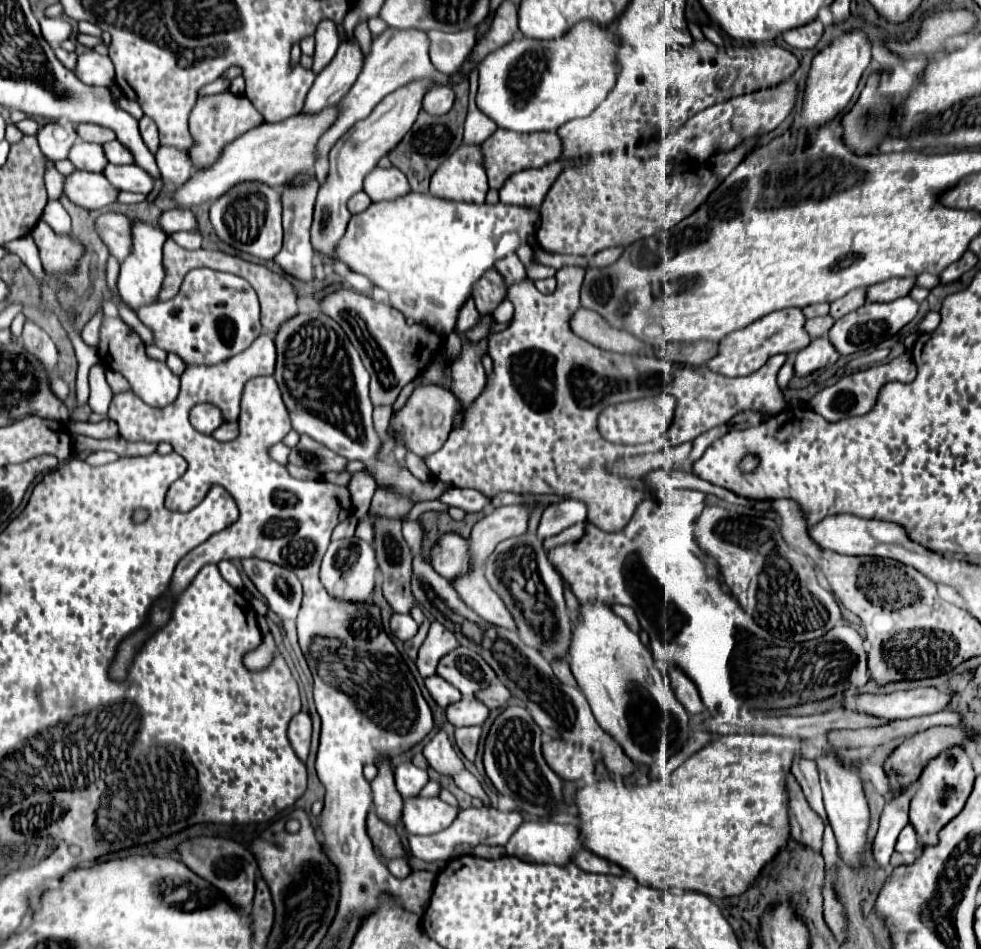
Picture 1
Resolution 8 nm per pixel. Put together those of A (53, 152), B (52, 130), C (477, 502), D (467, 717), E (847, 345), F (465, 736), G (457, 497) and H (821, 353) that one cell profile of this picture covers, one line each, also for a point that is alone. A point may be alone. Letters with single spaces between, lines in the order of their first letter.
A B
C G
D
E
F
H

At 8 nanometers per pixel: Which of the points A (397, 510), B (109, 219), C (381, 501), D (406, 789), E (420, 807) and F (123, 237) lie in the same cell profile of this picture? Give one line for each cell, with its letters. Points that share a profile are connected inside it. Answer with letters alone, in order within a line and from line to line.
A C
B F
D
E

